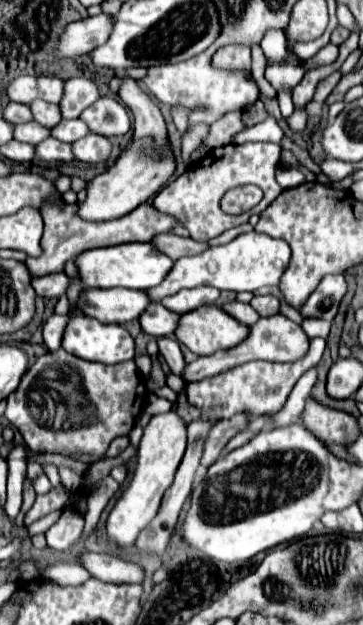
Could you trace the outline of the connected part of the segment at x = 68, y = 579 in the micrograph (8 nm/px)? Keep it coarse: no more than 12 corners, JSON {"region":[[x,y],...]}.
{"region":[[50,565],[42,575],[60,585],[80,585],[92,577],[80,565]]}

